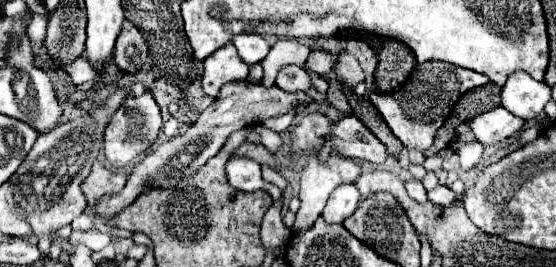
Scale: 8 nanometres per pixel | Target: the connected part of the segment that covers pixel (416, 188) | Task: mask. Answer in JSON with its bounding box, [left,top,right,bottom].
[406,180,428,204]

